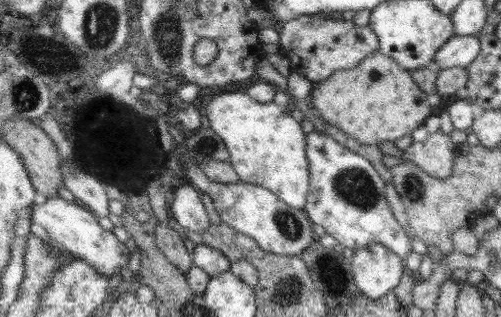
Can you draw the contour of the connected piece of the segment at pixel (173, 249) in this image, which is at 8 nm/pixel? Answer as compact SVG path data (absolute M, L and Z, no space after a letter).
M158 224L155 227L155 244L167 260L184 274L193 266L192 254L174 228Z

